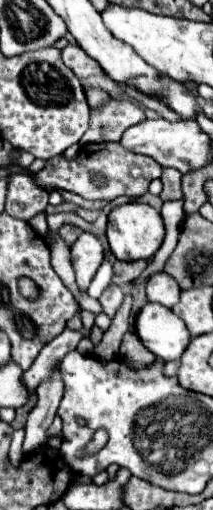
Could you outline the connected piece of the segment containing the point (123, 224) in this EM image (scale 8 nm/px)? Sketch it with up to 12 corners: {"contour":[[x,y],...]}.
{"contour":[[149,204],[115,206],[107,240],[117,260],[153,258],[163,218]]}

